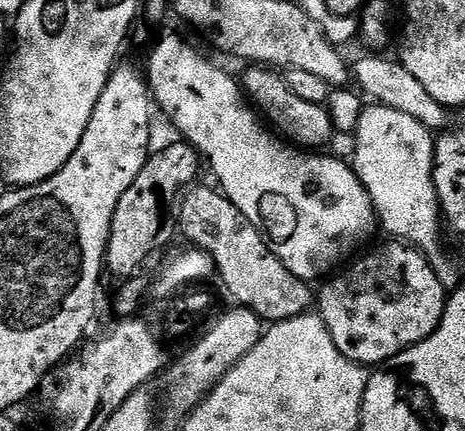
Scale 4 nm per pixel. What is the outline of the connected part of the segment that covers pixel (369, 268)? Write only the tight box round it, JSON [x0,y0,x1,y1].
[315,240,447,368]

